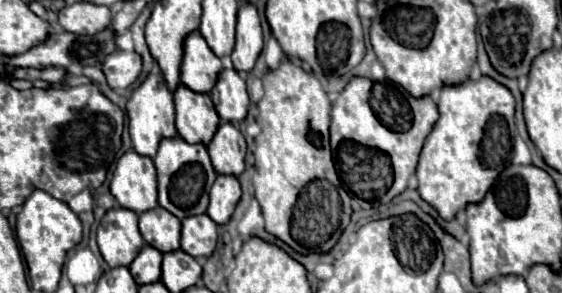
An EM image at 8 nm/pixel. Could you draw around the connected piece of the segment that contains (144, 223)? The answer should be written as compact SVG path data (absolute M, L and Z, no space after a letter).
M162 207L140 215L140 233L144 241L160 253L180 249L180 219Z

